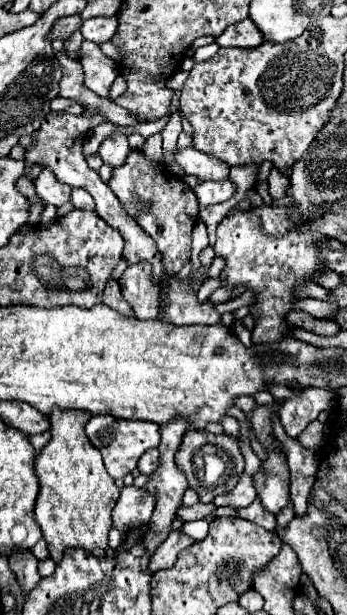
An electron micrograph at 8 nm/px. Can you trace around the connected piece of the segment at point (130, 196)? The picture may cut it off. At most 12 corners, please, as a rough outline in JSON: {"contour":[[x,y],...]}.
{"contour":[[138,150],[108,186],[156,240],[166,272],[190,262],[198,200]]}

